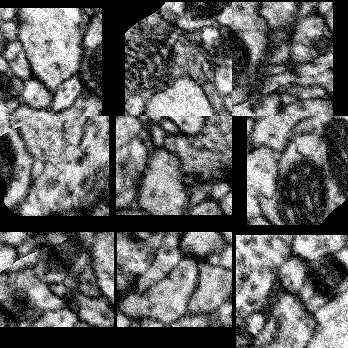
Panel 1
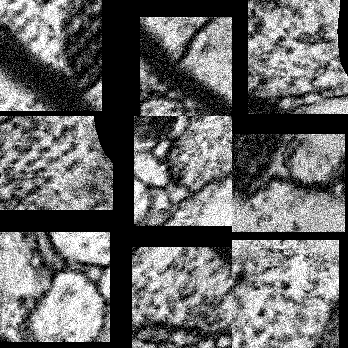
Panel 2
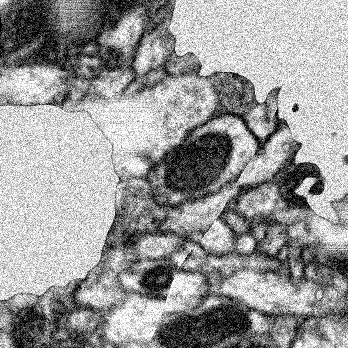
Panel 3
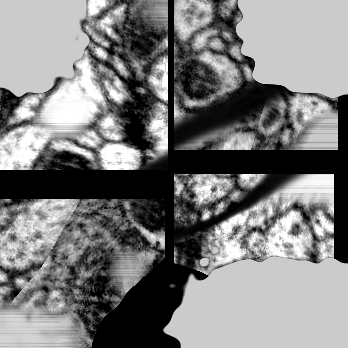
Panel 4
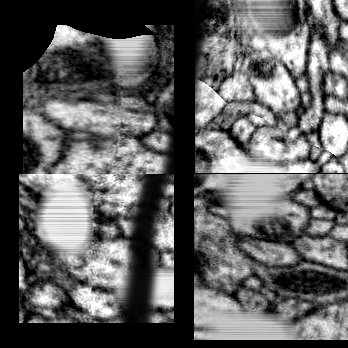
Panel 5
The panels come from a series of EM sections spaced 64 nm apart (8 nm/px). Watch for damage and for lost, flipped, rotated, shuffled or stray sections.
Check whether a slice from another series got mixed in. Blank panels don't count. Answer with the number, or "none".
2

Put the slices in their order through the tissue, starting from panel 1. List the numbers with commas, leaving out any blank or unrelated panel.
1, 5, 4, 3

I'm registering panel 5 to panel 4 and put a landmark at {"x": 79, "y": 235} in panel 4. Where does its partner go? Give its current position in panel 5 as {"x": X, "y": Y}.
{"x": 215, "y": 43}

